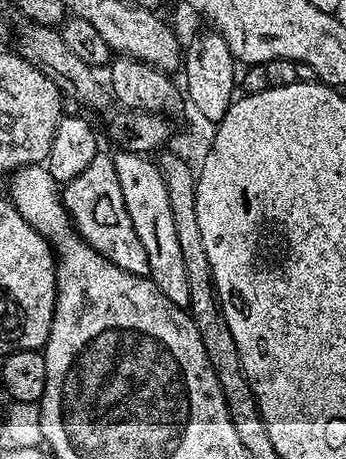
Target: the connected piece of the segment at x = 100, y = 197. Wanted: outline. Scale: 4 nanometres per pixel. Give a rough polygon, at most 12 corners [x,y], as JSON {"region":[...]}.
{"region":[[111,152],[63,186],[68,216],[110,263],[148,276]]}

